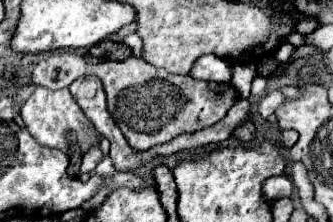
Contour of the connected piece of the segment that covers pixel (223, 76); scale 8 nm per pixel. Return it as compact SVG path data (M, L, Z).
M205 54L197 60L197 64L193 64L189 74L197 80L203 78L203 80L211 80L211 82L229 82L233 76L233 68L223 58Z

